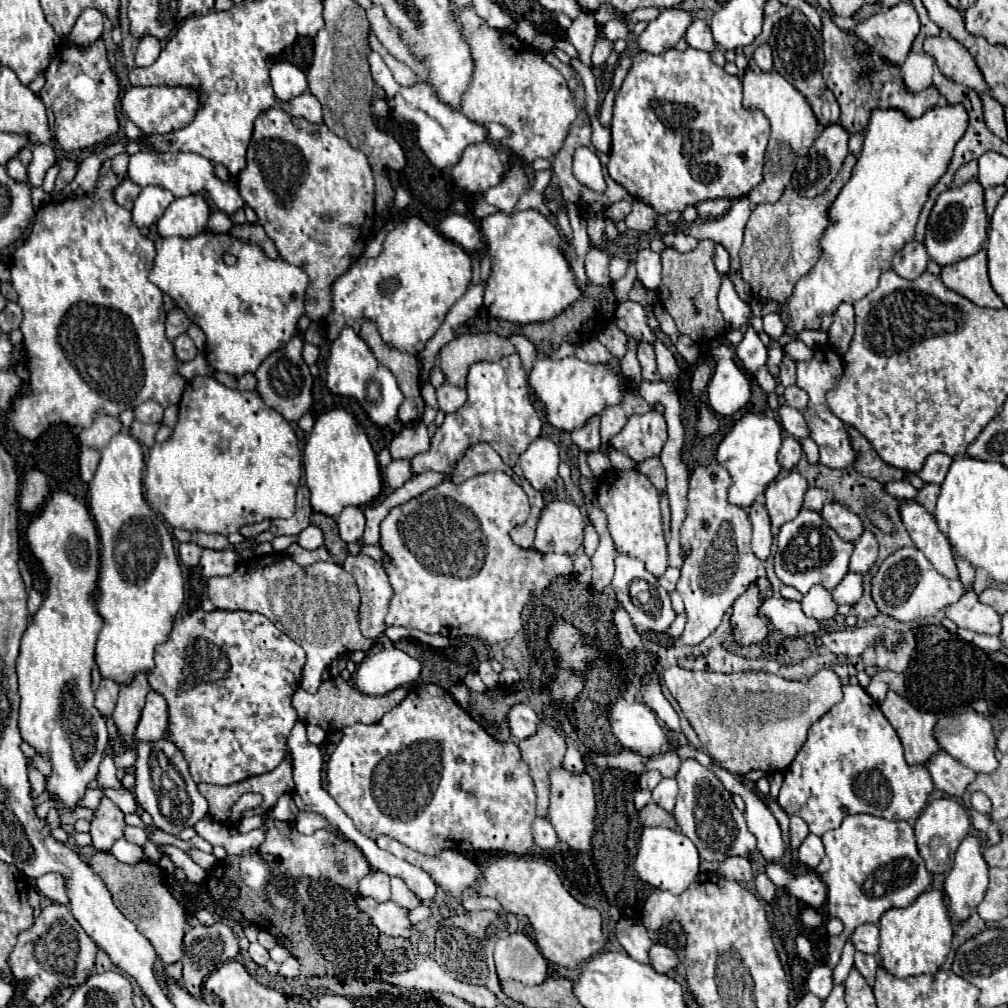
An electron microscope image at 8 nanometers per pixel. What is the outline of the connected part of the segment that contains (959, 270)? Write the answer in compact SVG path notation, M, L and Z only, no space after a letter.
M981 249L969 259L963 259L953 265L945 265L941 271L941 279L949 289L957 291L959 295L967 297L979 307L991 307L991 309L1003 307L1003 301L989 283L985 249Z

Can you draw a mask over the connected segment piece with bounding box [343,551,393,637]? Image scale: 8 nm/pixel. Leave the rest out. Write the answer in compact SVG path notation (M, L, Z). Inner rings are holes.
M363 551L357 555L349 555L343 563L345 571L349 571L361 593L361 631L365 637L377 637L381 635L385 625L385 615L389 609L389 601L393 597L393 587L387 579L387 573L383 565Z

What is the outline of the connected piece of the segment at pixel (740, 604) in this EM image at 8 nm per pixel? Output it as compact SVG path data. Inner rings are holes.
M751 583L747 591L735 599L731 627L737 643L751 645L761 643L767 637L767 619L759 615L761 603L763 599L757 583Z

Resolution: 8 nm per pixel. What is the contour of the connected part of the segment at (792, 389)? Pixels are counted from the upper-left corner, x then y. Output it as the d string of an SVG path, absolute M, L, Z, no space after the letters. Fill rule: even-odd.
M789 385L789 387L785 389L785 393L783 393L783 399L785 399L785 405L787 405L787 407L793 407L793 409L797 409L797 411L805 411L807 401L809 401L809 395L807 395L801 387Z

